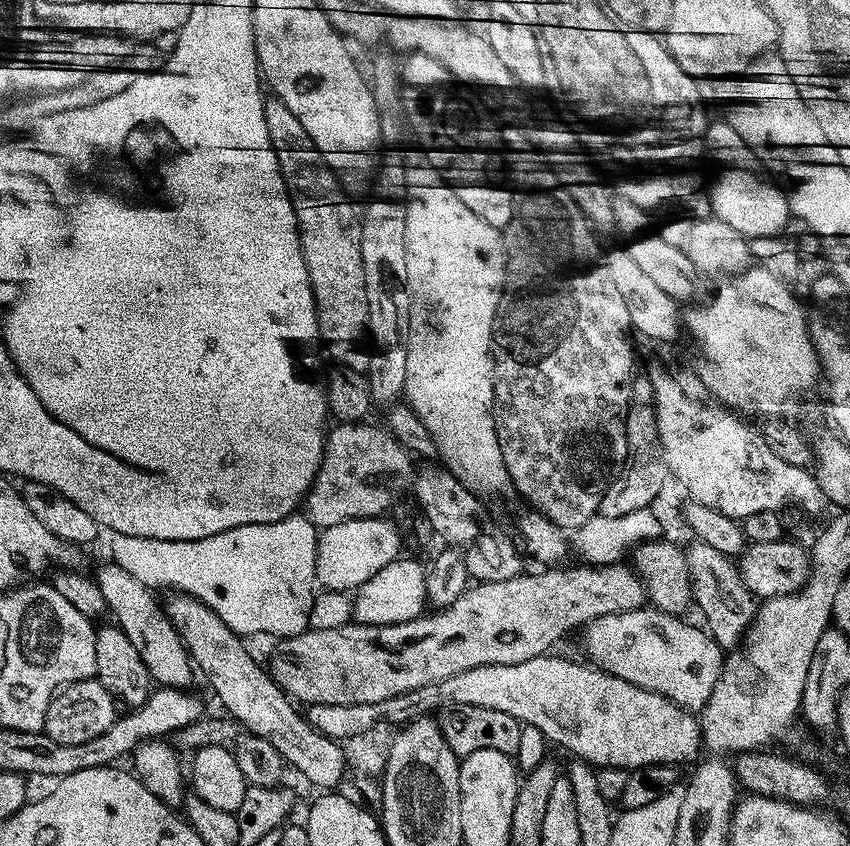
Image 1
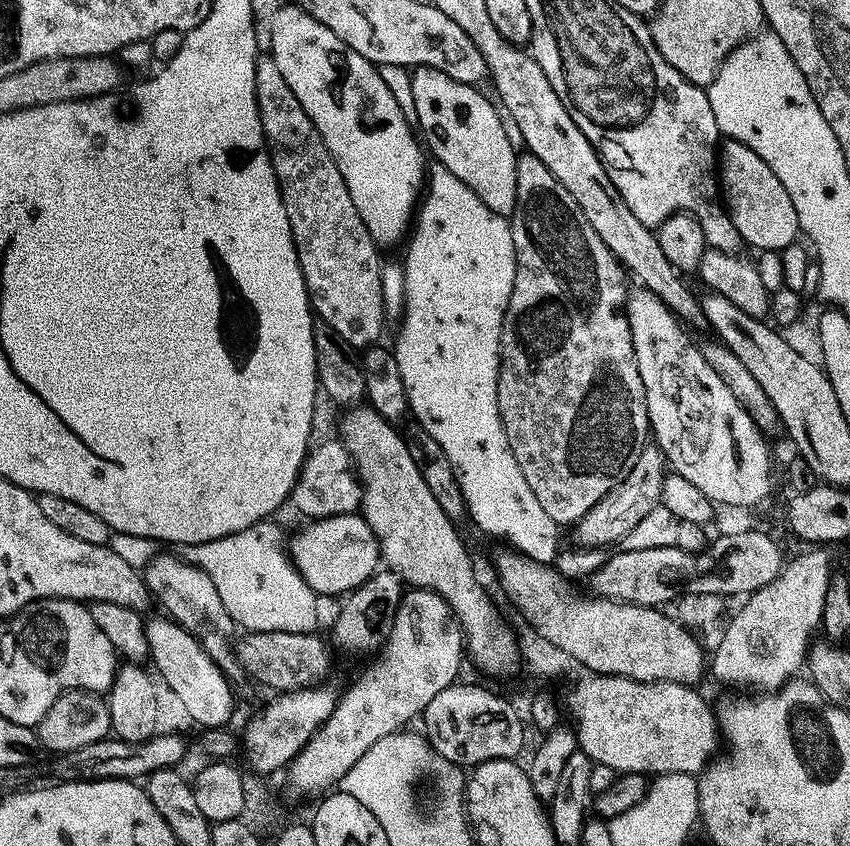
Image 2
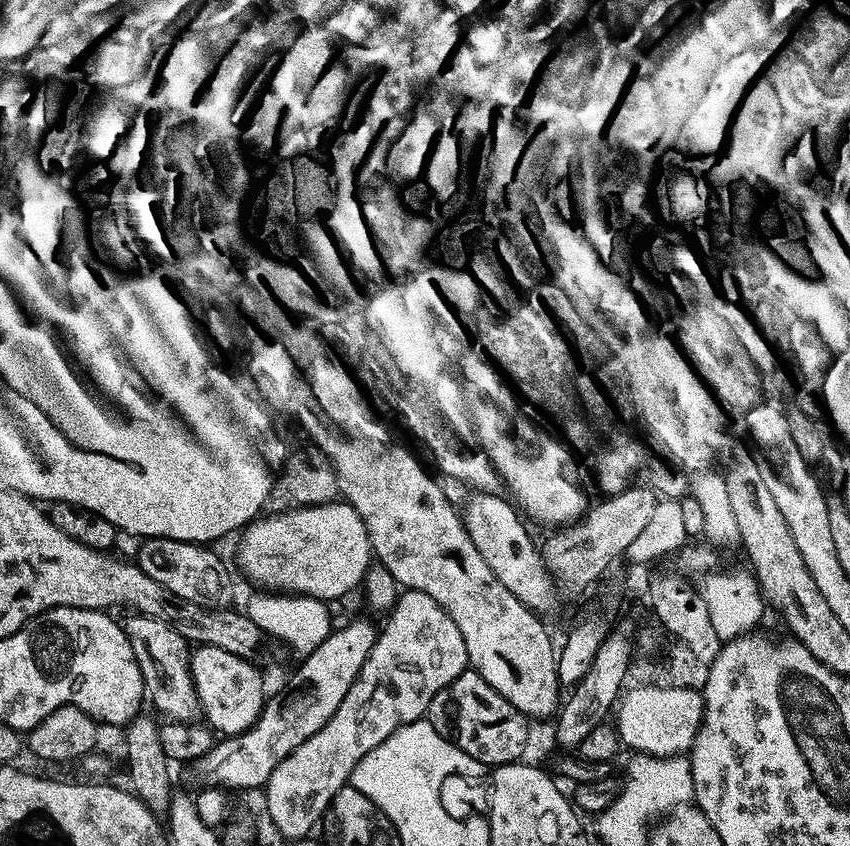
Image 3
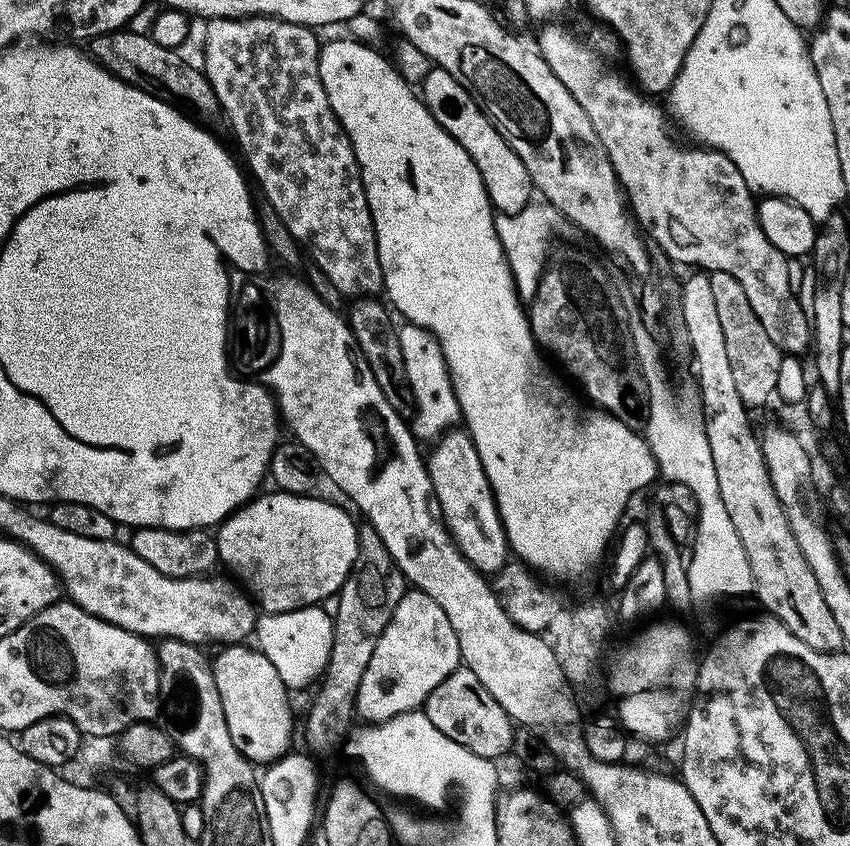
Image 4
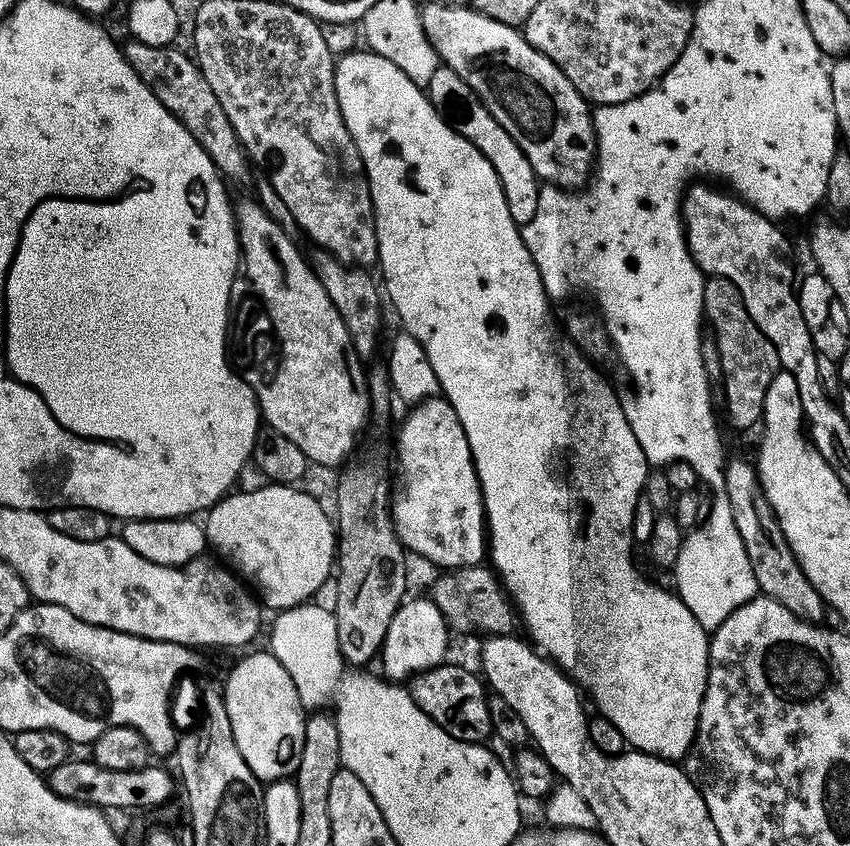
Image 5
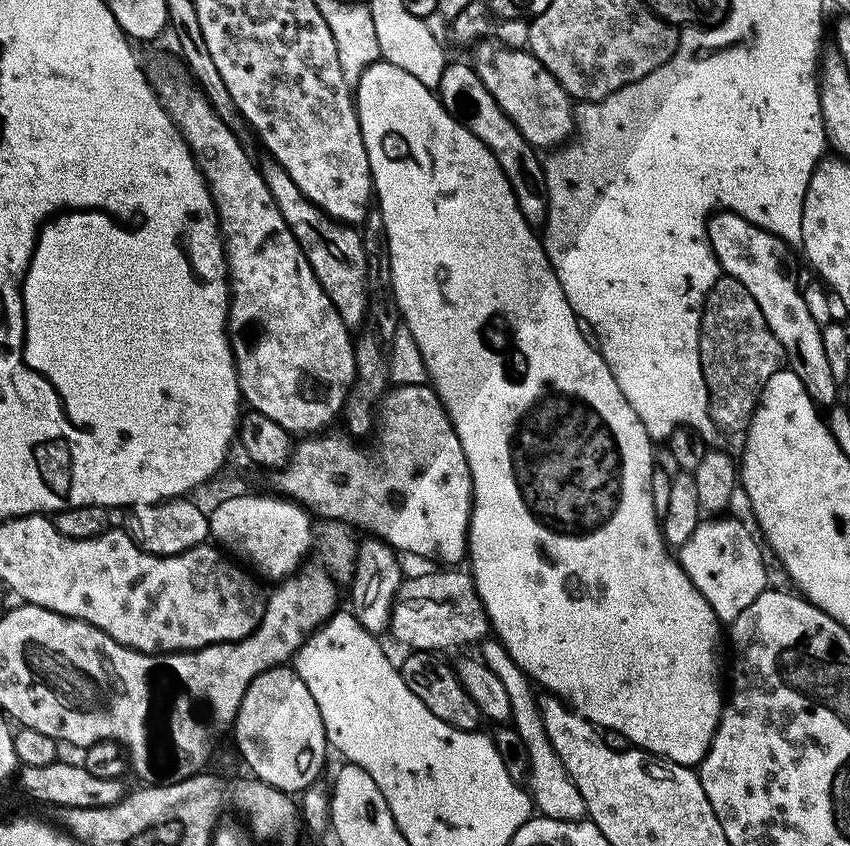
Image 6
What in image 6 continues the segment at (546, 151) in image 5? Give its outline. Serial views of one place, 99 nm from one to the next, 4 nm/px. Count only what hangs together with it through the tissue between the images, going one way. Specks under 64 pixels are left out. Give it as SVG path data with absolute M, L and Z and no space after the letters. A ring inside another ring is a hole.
M499 42L477 43L474 51L476 53L470 57L470 63L478 78L482 78L482 84L486 86L486 90L490 90L490 94L494 94L494 100L498 102L498 106L502 106L514 126L522 130L522 138L526 138L526 142L530 142L537 150L555 150L571 137L574 131L574 101L566 94L566 90L562 90L554 74L550 74L550 70L546 70L546 66L538 62L538 58L534 58L527 50L508 48Z

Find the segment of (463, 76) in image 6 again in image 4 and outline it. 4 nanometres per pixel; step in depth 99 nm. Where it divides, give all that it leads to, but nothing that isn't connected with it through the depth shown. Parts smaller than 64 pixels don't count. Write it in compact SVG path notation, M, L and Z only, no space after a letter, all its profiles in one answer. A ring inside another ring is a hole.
M432 66L419 85L418 92L438 126L442 126L442 130L446 130L446 134L450 134L450 138L454 138L454 142L458 142L458 146L470 154L474 166L478 166L478 174L482 174L482 182L493 209L501 216L509 216L525 208L534 196L530 174L526 166L522 166L522 158L514 154L510 142L502 138L502 134L492 125L488 113L469 94L466 86L462 86L462 82L458 82L458 78L454 78L454 74L446 69Z

